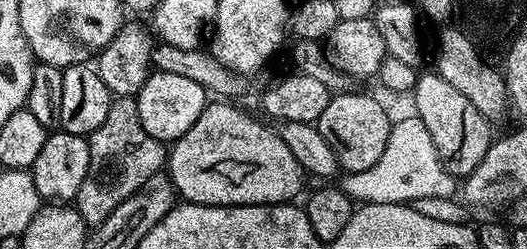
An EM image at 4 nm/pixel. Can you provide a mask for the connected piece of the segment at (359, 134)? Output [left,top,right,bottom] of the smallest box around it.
[318,92,393,174]

